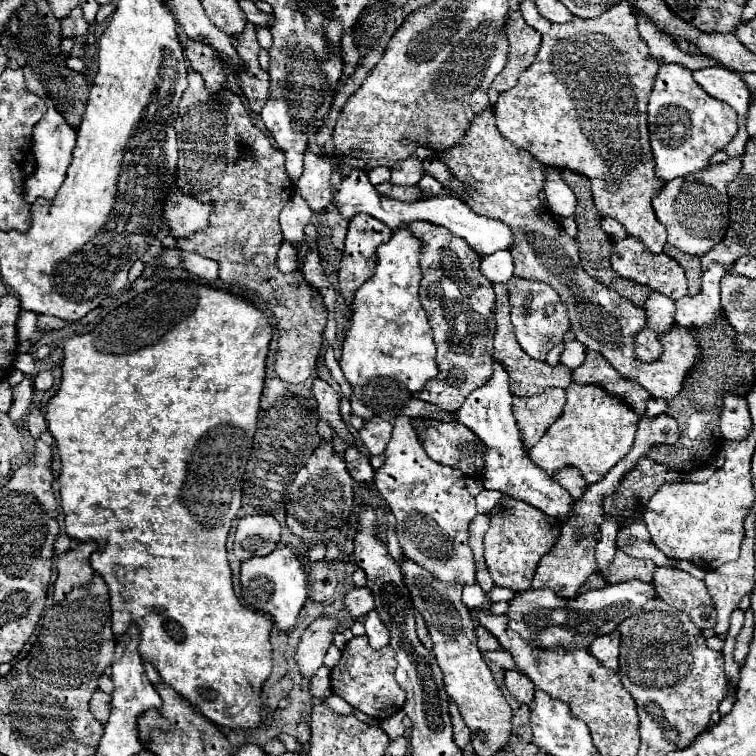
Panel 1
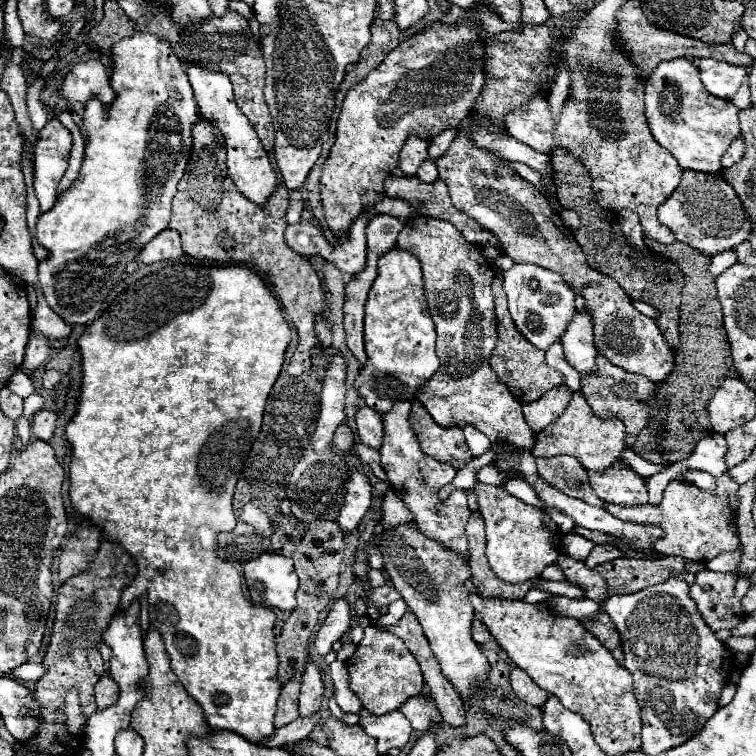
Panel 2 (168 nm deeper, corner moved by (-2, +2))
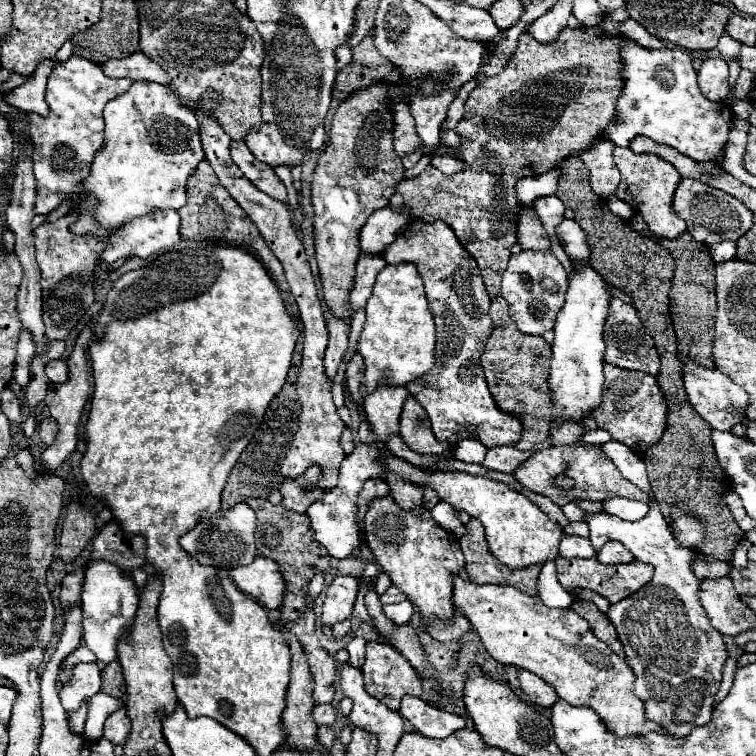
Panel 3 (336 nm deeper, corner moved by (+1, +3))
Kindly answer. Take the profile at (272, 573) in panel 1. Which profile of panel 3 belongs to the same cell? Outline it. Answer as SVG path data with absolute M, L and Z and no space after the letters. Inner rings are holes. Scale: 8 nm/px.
M257 556L251 564L233 568L231 580L239 586L239 590L243 590L247 596L257 600L265 608L281 608L285 598L285 580L275 560Z

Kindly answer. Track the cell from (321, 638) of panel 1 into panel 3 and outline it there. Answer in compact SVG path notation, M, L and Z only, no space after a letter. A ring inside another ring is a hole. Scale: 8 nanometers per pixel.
M337 576L333 580L333 584L327 588L323 602L323 614L321 614L323 626L333 626L351 616L357 588L359 588L359 580L353 576Z

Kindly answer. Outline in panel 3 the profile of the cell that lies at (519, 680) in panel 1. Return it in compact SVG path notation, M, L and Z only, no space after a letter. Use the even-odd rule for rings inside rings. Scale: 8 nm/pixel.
M519 670L519 684L521 684L521 690L529 696L529 700L533 704L549 708L549 706L553 706L557 702L555 690L545 680L531 674L529 670Z

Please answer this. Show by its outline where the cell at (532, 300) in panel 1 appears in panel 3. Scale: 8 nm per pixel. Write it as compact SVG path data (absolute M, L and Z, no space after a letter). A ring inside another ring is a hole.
M533 250L519 252L517 256L511 256L509 266L503 272L501 296L507 300L509 314L523 334L543 336L547 330L553 330L555 316L565 304L565 292L567 292L565 268L551 252Z

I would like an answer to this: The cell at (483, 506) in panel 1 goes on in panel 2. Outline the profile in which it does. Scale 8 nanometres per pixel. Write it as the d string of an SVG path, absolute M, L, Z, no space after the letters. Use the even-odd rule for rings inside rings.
M512 479L512 481L508 481L506 485L502 485L504 487L504 491L508 491L508 493L512 493L514 497L518 497L518 499L522 499L524 503L530 503L530 505L534 505L534 507L540 507L540 509L544 509L546 513L548 513L548 505L544 505L544 501L534 493L534 489L528 485L528 483L524 483L524 481L520 481L520 479Z

